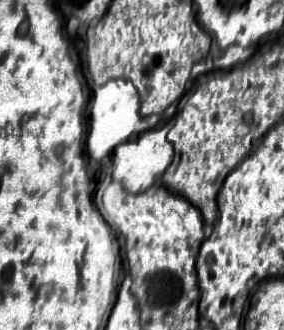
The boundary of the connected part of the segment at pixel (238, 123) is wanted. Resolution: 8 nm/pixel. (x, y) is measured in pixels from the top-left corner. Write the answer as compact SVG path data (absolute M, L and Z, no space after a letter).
M216 71L204 75L196 83L194 93L188 95L186 105L168 131L168 141L174 145L174 161L162 175L162 183L172 193L186 197L196 209L200 209L208 227L212 227L218 217L216 197L224 179L244 161L254 143L264 137L254 117L242 117L242 109L238 109L238 101L242 101L242 97L238 97L242 85L234 85L234 77L238 77L238 73Z

